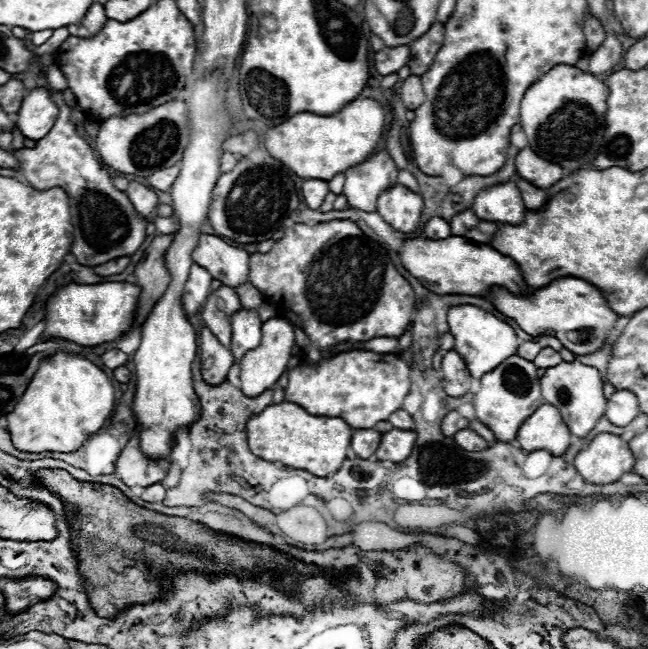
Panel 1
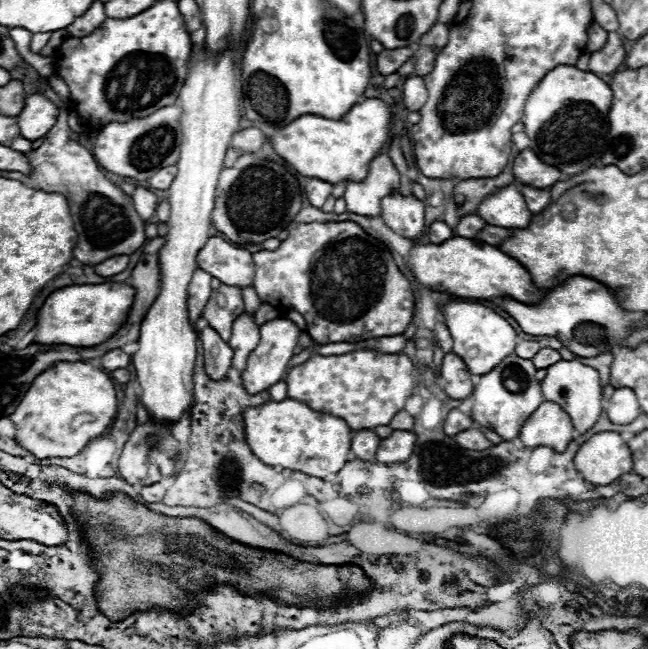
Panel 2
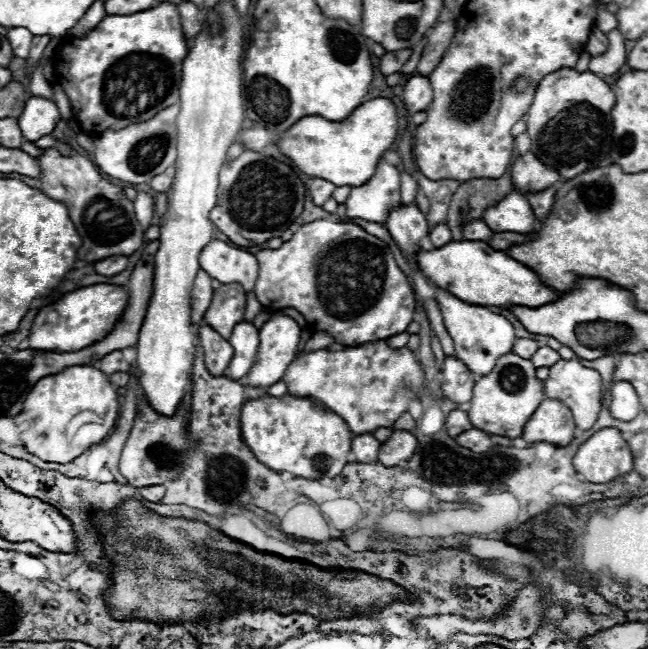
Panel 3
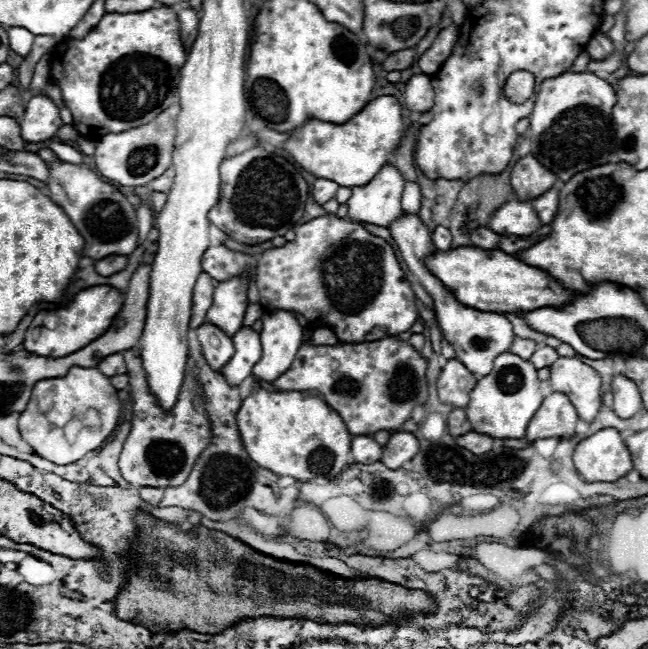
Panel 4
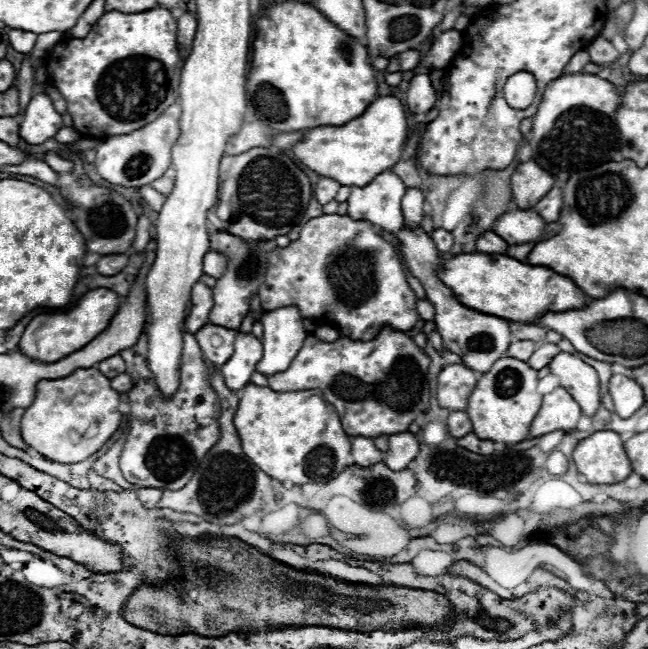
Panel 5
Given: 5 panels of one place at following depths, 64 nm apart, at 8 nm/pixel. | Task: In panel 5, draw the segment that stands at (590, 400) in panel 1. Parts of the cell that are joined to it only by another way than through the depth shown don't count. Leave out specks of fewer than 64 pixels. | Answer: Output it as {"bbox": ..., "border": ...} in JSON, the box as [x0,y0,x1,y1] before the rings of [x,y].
{"bbox":[550,352,600,416],"border":[[[564,352],[550,362],[550,370],[558,378],[560,386],[578,402],[582,414],[594,416],[600,408],[600,382],[596,370],[578,356]]]}

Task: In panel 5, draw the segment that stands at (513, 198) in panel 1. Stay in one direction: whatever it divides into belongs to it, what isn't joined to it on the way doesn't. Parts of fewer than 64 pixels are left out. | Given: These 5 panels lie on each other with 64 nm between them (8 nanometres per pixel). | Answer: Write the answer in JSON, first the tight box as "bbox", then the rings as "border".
{"bbox":[492,210,546,244],"border":[[[508,210],[492,226],[492,230],[502,236],[508,244],[524,244],[540,240],[546,222],[534,210]]]}

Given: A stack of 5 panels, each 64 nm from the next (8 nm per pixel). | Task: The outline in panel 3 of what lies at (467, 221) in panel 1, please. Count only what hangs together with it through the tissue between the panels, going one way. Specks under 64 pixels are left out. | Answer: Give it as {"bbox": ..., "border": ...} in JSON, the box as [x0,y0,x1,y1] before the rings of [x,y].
{"bbox":[462,220,492,240],"border":[[[470,220],[468,224],[464,224],[462,234],[466,240],[488,240],[492,230],[488,230],[484,220]]]}

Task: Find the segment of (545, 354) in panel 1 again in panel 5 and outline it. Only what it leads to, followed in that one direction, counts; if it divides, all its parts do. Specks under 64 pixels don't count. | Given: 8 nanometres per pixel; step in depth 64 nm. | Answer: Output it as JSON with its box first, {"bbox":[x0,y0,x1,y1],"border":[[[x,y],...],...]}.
{"bbox":[528,344,560,370],"border":[[[540,344],[534,354],[530,356],[528,364],[534,368],[534,370],[540,370],[544,366],[548,366],[548,362],[552,362],[552,358],[560,352],[560,348],[556,344]]]}

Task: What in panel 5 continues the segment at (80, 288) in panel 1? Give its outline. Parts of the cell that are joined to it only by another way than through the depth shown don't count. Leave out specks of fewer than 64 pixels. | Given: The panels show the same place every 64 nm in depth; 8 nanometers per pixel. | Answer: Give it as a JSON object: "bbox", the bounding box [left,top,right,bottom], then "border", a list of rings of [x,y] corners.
{"bbox":[18,288,118,362],"border":[[[110,288],[90,290],[78,300],[74,308],[64,312],[38,314],[26,326],[18,348],[20,352],[28,354],[28,358],[40,358],[40,362],[56,362],[64,358],[64,354],[72,354],[84,348],[92,338],[96,338],[102,330],[106,330],[116,312],[118,312],[118,294],[114,290]]]}

